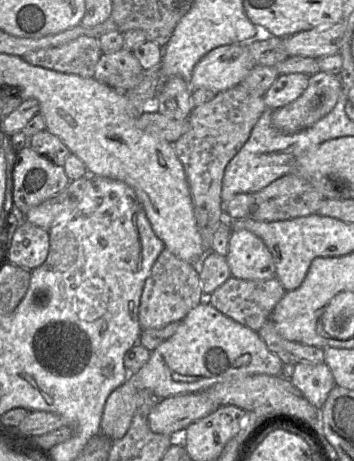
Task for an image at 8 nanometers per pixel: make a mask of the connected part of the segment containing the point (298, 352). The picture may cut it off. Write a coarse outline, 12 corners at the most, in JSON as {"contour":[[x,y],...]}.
{"contour":[[270,320],[258,330],[285,366],[324,362],[324,349],[282,337]]}

